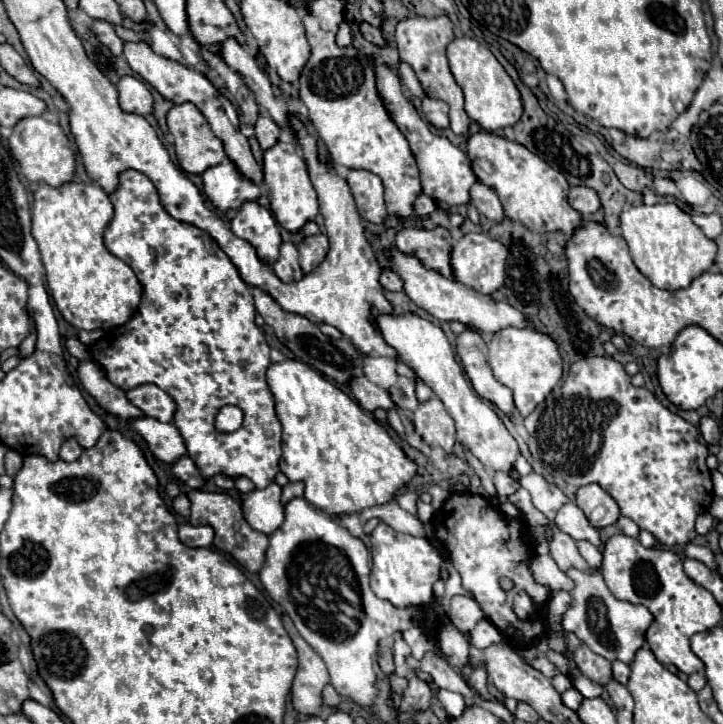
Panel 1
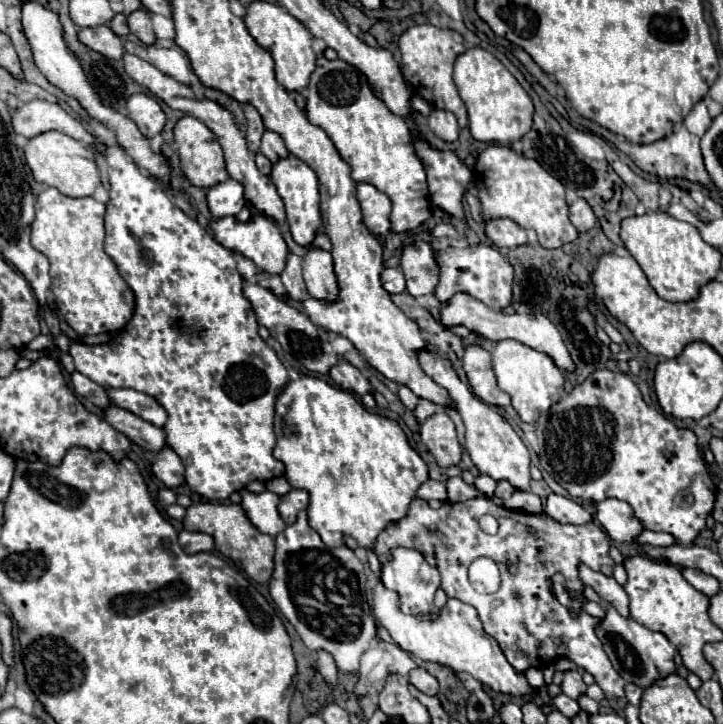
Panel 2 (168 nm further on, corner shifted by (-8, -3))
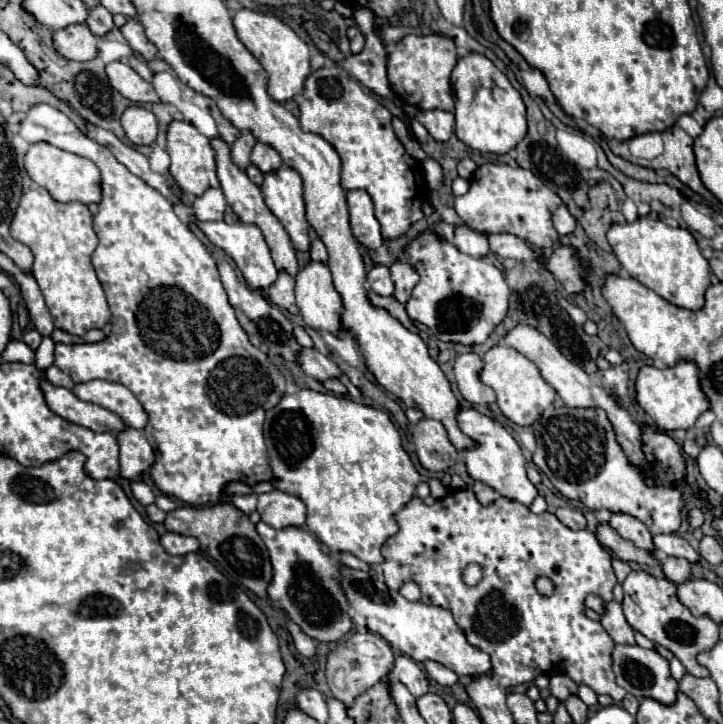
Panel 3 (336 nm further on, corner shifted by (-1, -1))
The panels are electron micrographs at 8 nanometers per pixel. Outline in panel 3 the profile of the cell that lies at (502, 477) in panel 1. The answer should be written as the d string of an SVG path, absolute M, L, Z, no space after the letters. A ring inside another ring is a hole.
M474 481L474 493L476 493L476 499L482 503L482 505L490 505L498 499L498 493L494 493L494 489L490 489L488 485L480 483L480 481Z

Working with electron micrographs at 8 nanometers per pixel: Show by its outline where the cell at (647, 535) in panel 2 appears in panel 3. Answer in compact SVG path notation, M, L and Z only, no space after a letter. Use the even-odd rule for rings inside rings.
M654 535L654 545L658 551L668 553L668 555L680 555L688 559L690 563L700 561L700 555L690 547L690 543L678 535Z

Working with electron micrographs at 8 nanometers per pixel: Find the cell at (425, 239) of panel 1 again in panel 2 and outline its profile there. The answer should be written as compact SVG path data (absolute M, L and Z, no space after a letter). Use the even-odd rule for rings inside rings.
M415 241L401 253L401 269L407 279L407 291L413 297L433 293L439 283L439 263L435 249L427 241Z

